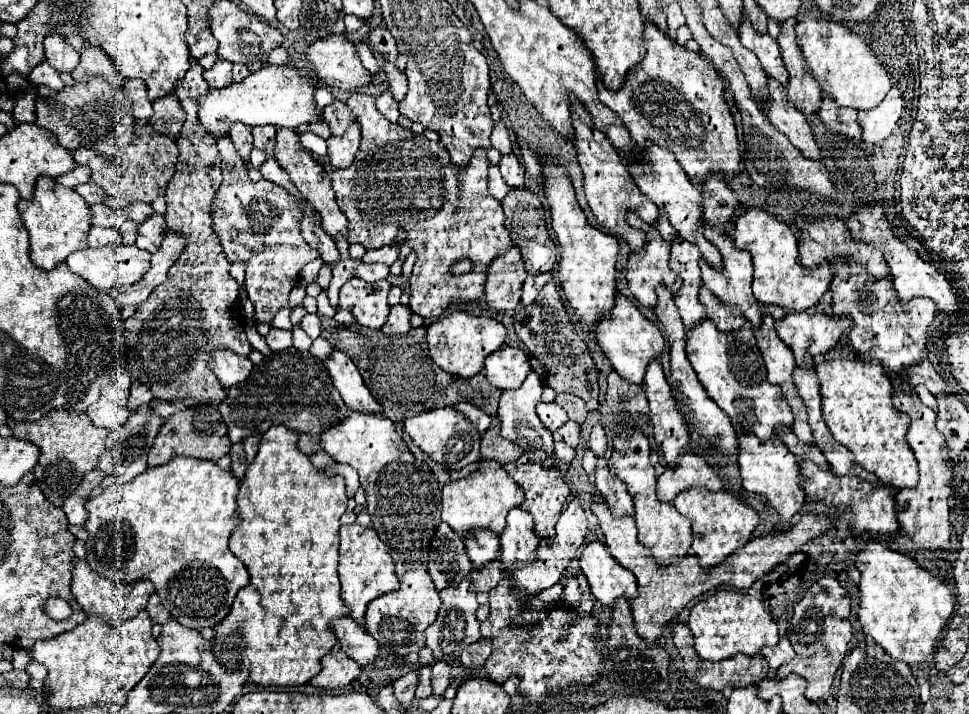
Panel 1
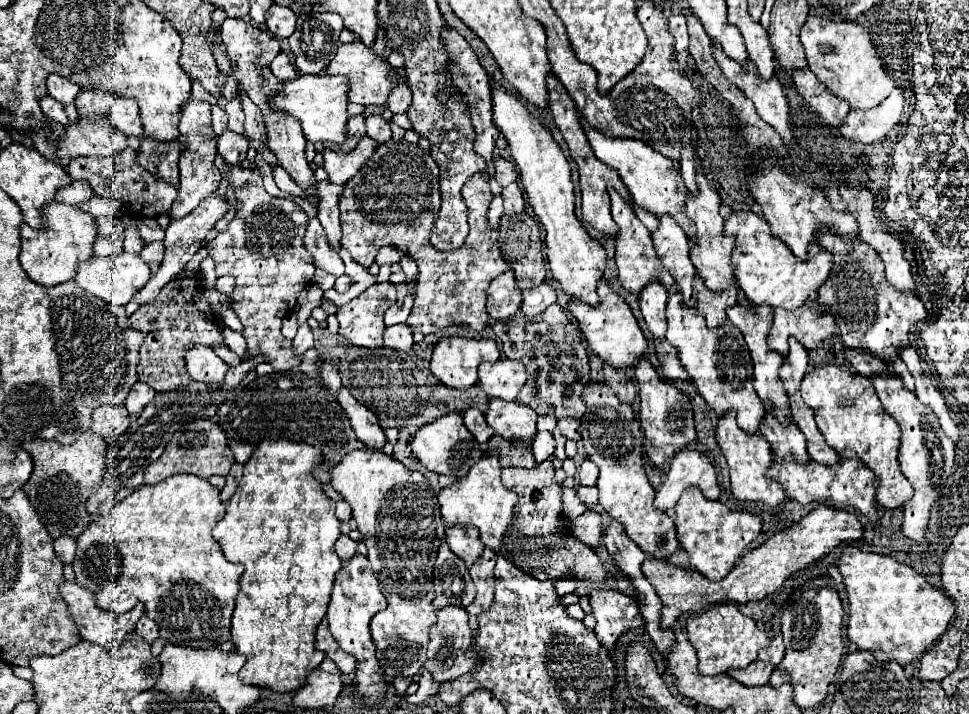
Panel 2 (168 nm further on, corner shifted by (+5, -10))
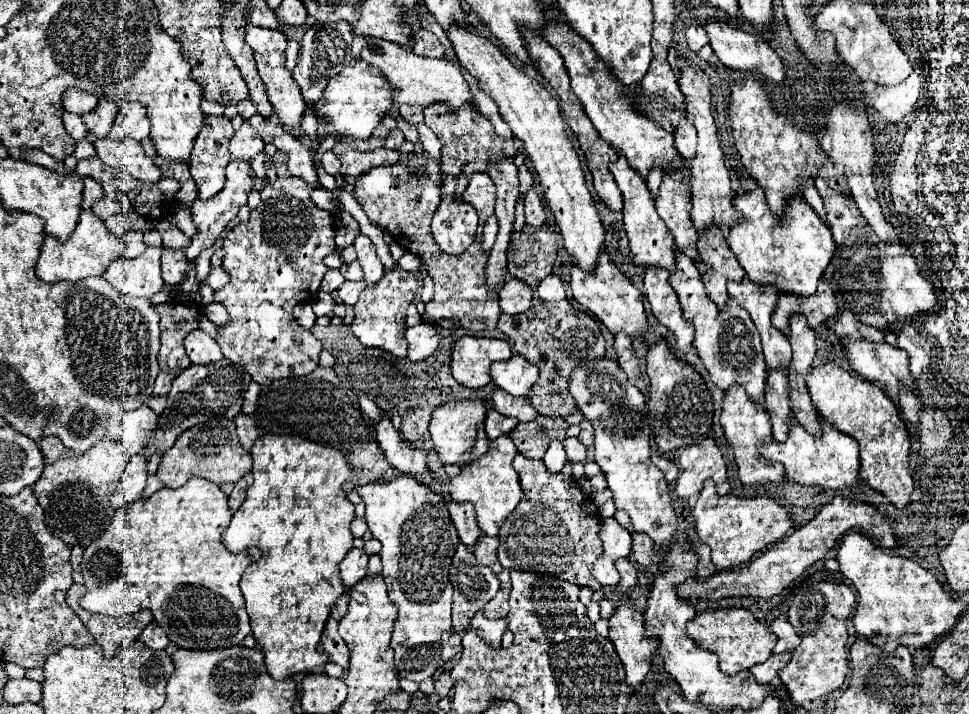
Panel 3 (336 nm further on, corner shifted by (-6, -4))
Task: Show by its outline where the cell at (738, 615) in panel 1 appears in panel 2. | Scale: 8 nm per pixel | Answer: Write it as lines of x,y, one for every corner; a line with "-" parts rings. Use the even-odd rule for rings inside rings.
716,604
706,612
690,616
686,620
686,632
690,644
698,652
698,668
706,676
726,674
732,668
746,668
750,662
756,660
758,650
768,646
770,636
756,628
756,622
744,614
734,604

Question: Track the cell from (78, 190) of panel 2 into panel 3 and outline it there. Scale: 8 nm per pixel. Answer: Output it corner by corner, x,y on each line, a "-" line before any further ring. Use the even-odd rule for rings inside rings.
85,178
83,180
83,200
81,200
81,208
91,208
101,196
103,196
103,188
97,180
91,180
91,178

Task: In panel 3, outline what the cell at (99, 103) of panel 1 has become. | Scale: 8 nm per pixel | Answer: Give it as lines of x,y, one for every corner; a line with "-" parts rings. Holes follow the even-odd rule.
103,136
95,138
95,150
105,164
121,168
143,182
157,182
161,178
159,166
145,156
137,140
111,140
109,136

